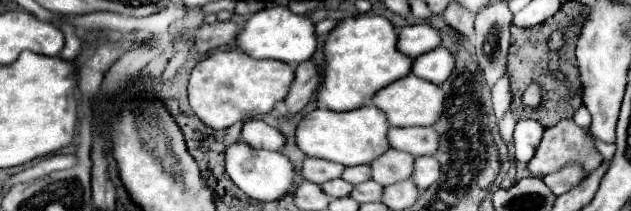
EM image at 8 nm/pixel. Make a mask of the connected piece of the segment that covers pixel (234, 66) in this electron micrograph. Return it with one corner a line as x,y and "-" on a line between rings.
242,50
214,52
190,74
188,96
194,114
210,128
224,130
240,120
252,120
274,110
274,104
284,100
294,78
294,68
278,60
254,60

